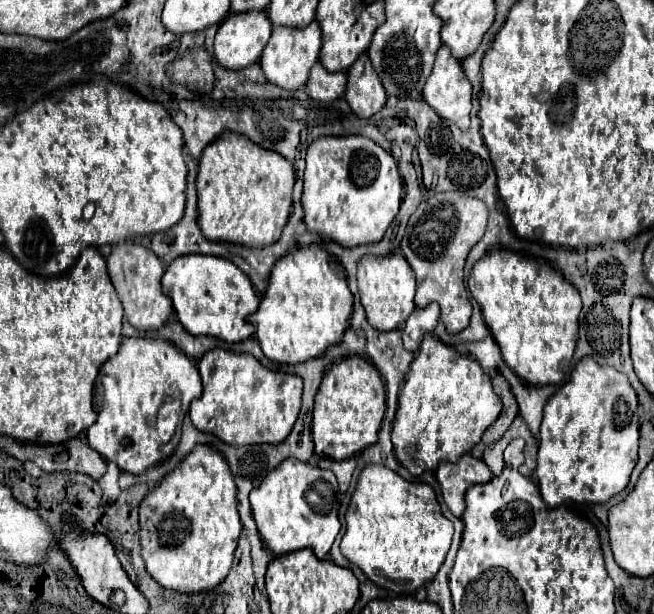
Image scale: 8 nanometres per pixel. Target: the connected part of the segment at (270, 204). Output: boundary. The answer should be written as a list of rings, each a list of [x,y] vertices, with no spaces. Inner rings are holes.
[[[225,130],[211,144],[205,146],[199,160],[197,174],[197,208],[199,208],[199,226],[207,240],[217,242],[237,242],[245,246],[267,246],[281,236],[281,230],[291,214],[291,192],[295,184],[293,164],[281,154],[261,148],[249,138]]]

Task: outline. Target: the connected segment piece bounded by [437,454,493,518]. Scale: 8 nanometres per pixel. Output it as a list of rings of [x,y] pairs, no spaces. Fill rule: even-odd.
[[[463,454],[457,462],[441,462],[437,468],[437,480],[443,490],[443,498],[449,510],[461,518],[465,510],[465,492],[473,484],[485,484],[491,480],[491,470],[479,458]]]

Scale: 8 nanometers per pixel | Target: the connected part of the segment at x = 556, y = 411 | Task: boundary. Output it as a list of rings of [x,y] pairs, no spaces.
[[[589,356],[581,358],[571,380],[549,398],[543,410],[535,470],[541,498],[549,508],[565,502],[607,502],[627,486],[637,448],[637,396],[627,376],[611,366],[599,366]]]

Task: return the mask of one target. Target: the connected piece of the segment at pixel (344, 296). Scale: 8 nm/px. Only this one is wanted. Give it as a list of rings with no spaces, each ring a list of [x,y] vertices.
[[[311,244],[295,252],[289,252],[275,262],[265,296],[259,304],[259,310],[253,314],[253,324],[257,330],[255,336],[263,348],[263,354],[269,360],[275,360],[281,364],[305,362],[321,356],[329,346],[341,342],[341,336],[349,324],[351,308],[353,308],[353,294],[347,286],[347,278],[343,278],[343,268],[339,266],[339,262],[335,264],[323,248],[319,248],[317,244]]]

